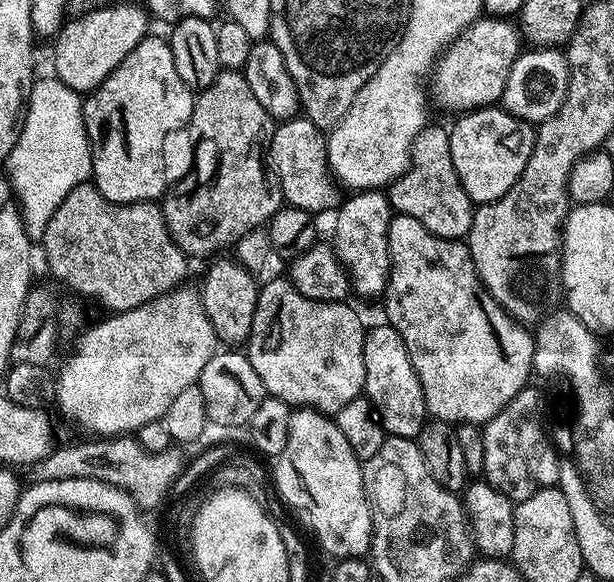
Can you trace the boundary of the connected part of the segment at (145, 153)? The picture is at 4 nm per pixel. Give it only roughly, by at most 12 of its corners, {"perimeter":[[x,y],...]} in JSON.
{"perimeter":[[144,37],[84,100],[92,180],[115,204],[166,191],[192,118],[172,45]]}

